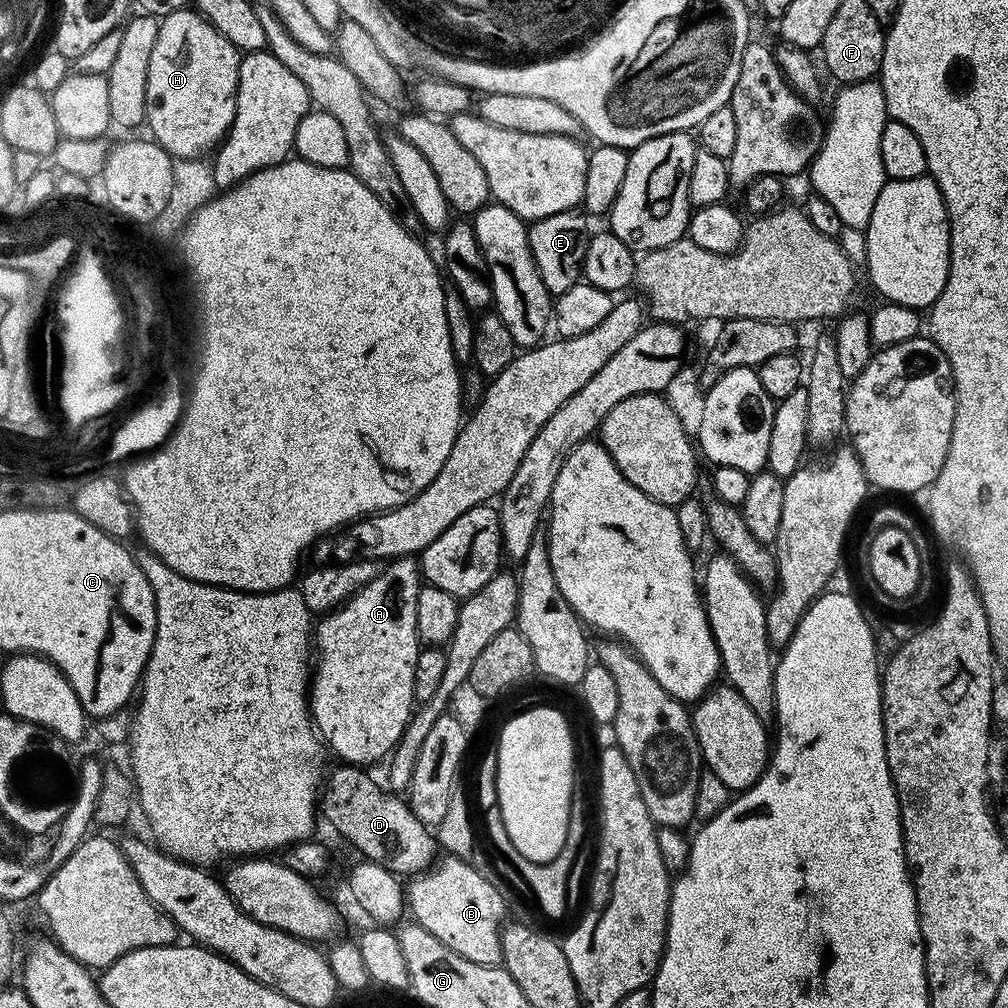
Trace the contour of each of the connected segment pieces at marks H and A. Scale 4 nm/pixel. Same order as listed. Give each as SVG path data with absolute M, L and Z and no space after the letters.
M191 7L180 8L172 12L169 16L160 20L160 29L158 30L158 39L154 41L154 50L150 54L150 70L146 74L146 128L149 128L151 139L157 144L162 145L173 158L200 158L205 155L204 151L215 149L228 134L228 129L234 122L234 110L236 109L236 91L238 90L238 74L240 73L240 61L242 53L240 49L235 48L226 38L210 23L205 16L193 10Z
M398 556L395 560L389 560L377 571L376 576L368 584L363 585L351 597L340 604L339 607L323 613L320 620L314 624L314 671L310 676L310 719L315 731L322 737L323 743L329 749L332 748L341 756L340 760L345 765L371 766L375 760L380 760L389 755L403 736L407 724L414 711L416 691L414 690L414 666L418 662L418 654L422 650L418 638L418 594L422 587L420 565L416 556Z

